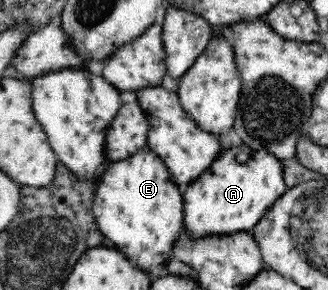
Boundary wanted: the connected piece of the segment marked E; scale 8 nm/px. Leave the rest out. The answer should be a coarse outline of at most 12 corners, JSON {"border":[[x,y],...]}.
{"border":[[145,147],[109,165],[99,231],[137,269],[165,267],[182,188]]}

